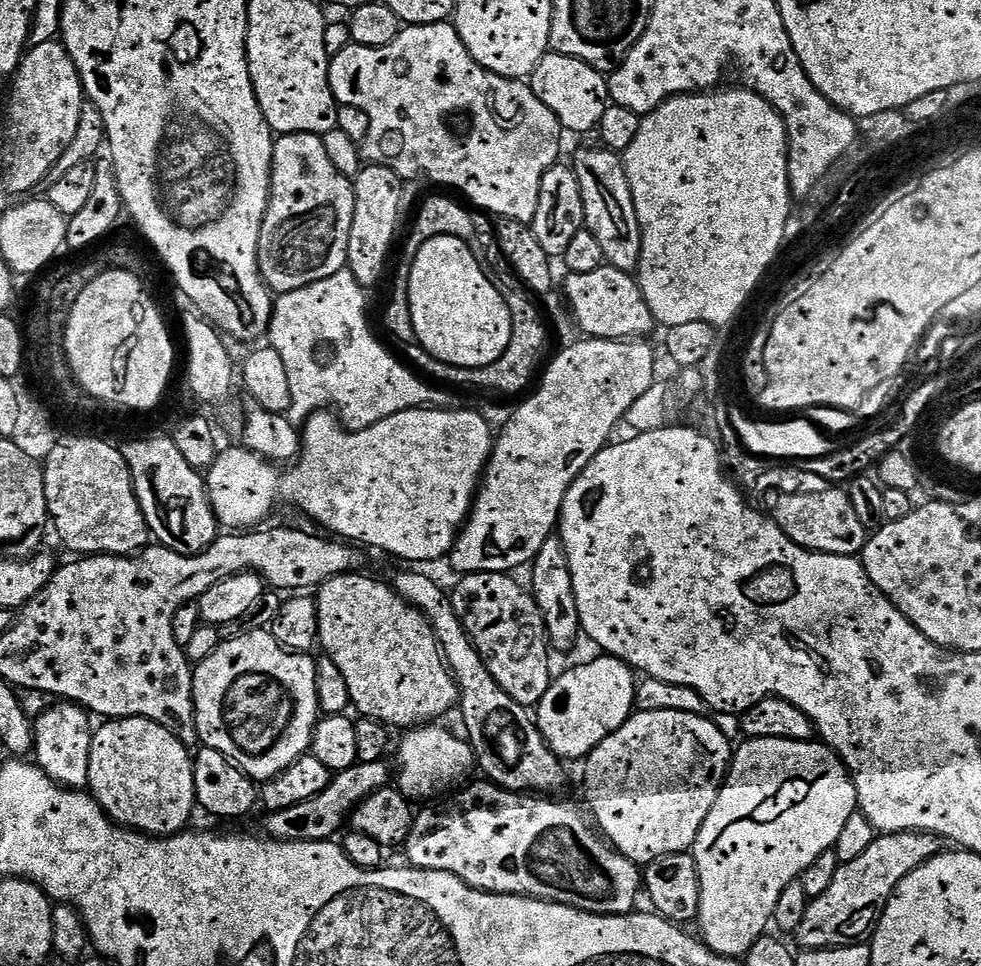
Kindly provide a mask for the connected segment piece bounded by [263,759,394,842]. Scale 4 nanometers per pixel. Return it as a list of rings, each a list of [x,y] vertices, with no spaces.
[[[387,759],[378,762],[357,762],[353,768],[333,775],[331,782],[316,797],[306,802],[298,802],[298,806],[286,806],[286,810],[268,812],[265,815],[263,831],[273,840],[289,840],[290,842],[318,842],[332,840],[340,827],[349,823],[352,811],[370,794],[380,788],[389,787],[394,772]]]

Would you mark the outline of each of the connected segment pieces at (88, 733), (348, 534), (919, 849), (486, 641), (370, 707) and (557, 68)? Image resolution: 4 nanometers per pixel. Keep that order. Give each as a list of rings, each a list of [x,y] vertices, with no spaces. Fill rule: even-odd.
[[[56,702],[46,714],[34,720],[34,760],[40,769],[63,788],[84,790],[88,788],[88,771],[90,770],[90,750],[94,724],[89,713],[79,704]]]
[[[453,406],[450,408],[411,408],[402,410],[402,414],[394,414],[366,430],[349,432],[343,424],[340,423],[337,413],[332,410],[321,410],[315,412],[308,421],[302,426],[302,443],[300,446],[300,455],[298,461],[291,466],[285,467],[283,471],[273,461],[263,460],[256,452],[249,452],[243,446],[237,448],[228,448],[217,455],[216,461],[206,469],[206,483],[208,486],[208,497],[212,503],[212,509],[216,515],[217,521],[224,524],[228,530],[252,530],[257,526],[263,525],[264,520],[276,508],[276,503],[281,499],[284,502],[293,504],[296,508],[301,508],[310,519],[316,524],[321,524],[329,533],[343,538],[348,542],[355,542],[365,549],[377,548],[380,552],[389,552],[392,556],[397,556],[400,560],[413,560],[413,565],[424,566],[431,560],[440,560],[451,553],[456,545],[456,537],[460,535],[460,529],[464,527],[465,520],[472,510],[472,502],[476,498],[481,479],[485,468],[488,466],[488,460],[492,456],[492,445],[494,443],[494,431],[488,425],[488,420],[484,416],[479,416],[476,412],[471,412],[468,408],[459,408]]]
[[[885,832],[877,835],[874,842],[854,862],[841,864],[830,882],[826,894],[809,899],[804,921],[797,926],[794,936],[800,939],[800,948],[841,948],[867,941],[874,925],[884,911],[898,882],[906,878],[918,866],[940,855],[942,841],[929,832]]]
[[[469,572],[459,577],[456,589],[451,589],[450,595],[466,634],[472,639],[472,645],[478,650],[486,670],[490,670],[494,682],[498,682],[498,686],[502,686],[502,690],[510,694],[514,702],[535,706],[544,697],[554,679],[552,664],[548,661],[550,641],[548,632],[544,629],[544,612],[536,604],[531,591],[525,585],[523,588],[516,578],[507,572]]]
[[[365,574],[335,576],[320,585],[315,597],[320,627],[319,647],[330,657],[334,666],[342,670],[346,686],[350,686],[351,707],[360,711],[361,717],[377,720],[389,729],[411,730],[429,722],[439,721],[448,711],[457,707],[460,688],[441,653],[440,641],[428,619],[413,604],[408,604],[396,593],[395,587],[371,580]]]
[[[547,51],[538,62],[530,77],[530,87],[542,106],[546,106],[558,118],[561,129],[568,132],[588,132],[599,129],[602,114],[606,114],[610,103],[608,81],[605,73],[591,68],[578,58],[563,56],[554,51]]]

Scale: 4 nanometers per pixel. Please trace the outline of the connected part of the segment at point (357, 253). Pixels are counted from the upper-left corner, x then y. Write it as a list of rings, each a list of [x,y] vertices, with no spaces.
[[[368,164],[361,167],[360,173],[352,180],[354,222],[350,226],[346,267],[352,271],[356,281],[365,290],[372,290],[388,264],[388,255],[391,254],[392,243],[396,240],[396,227],[400,224],[400,207],[404,204],[404,188],[406,188],[406,182],[402,177],[381,164]]]

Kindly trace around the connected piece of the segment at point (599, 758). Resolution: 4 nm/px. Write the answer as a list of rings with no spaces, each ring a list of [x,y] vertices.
[[[650,710],[649,712],[633,711],[632,717],[622,725],[610,738],[602,741],[588,757],[584,768],[584,792],[588,795],[588,804],[592,807],[591,819],[595,827],[606,837],[609,844],[621,852],[628,860],[634,861],[637,866],[647,866],[663,856],[687,852],[698,838],[698,830],[702,830],[702,822],[706,822],[706,814],[714,806],[714,802],[720,793],[720,787],[724,785],[724,779],[728,777],[728,770],[734,755],[733,741],[728,740],[726,734],[715,724],[712,718],[698,713],[682,713],[681,710]]]

